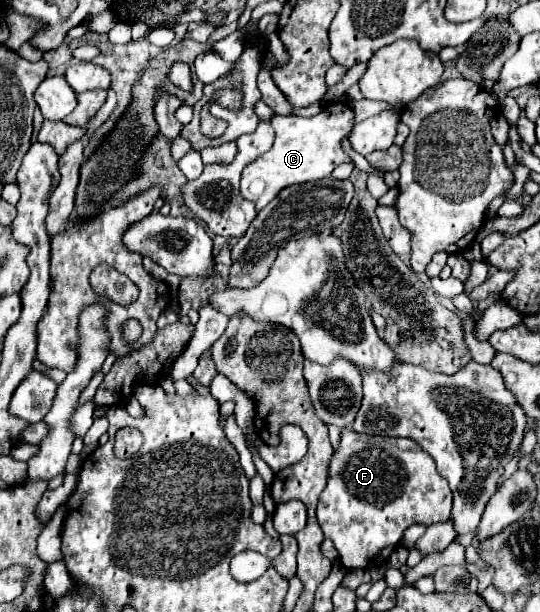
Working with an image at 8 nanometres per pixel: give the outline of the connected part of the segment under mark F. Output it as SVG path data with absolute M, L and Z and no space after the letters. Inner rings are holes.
M343 429L341 449L333 453L329 465L329 481L323 489L317 505L319 525L339 551L341 565L345 569L371 569L383 565L399 545L403 531L413 523L433 525L449 519L451 513L451 489L447 481L435 471L435 461L411 439L383 439L359 435Z

